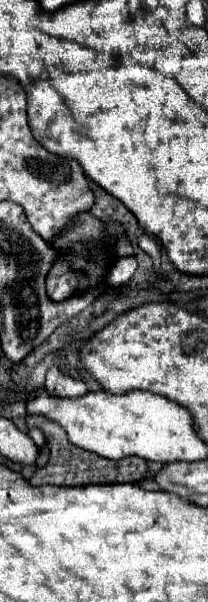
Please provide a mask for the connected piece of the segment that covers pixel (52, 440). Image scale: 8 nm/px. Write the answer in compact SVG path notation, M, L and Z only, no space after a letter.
M27 415L27 427L29 429L33 429L33 427L41 429L45 439L47 439L47 445L51 449L49 463L43 469L35 471L33 477L29 479L29 483L35 487L39 487L39 485L73 487L73 485L89 485L89 483L109 485L109 483L137 483L137 481L147 479L147 473L149 473L147 461L143 461L139 457L125 457L121 461L109 461L109 459L103 459L95 453L79 449L73 443L69 443L65 429L59 423L53 423L51 419L45 419L43 415Z

